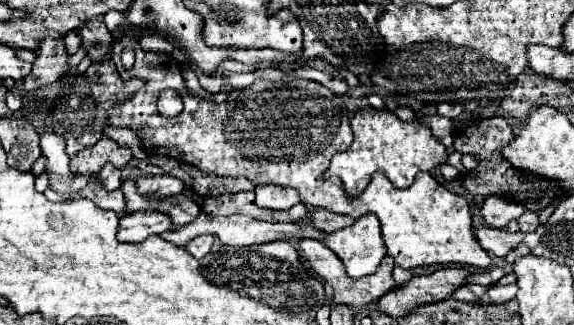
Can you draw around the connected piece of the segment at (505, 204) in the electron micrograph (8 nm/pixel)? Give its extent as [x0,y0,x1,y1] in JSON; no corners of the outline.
[481,197,525,229]

